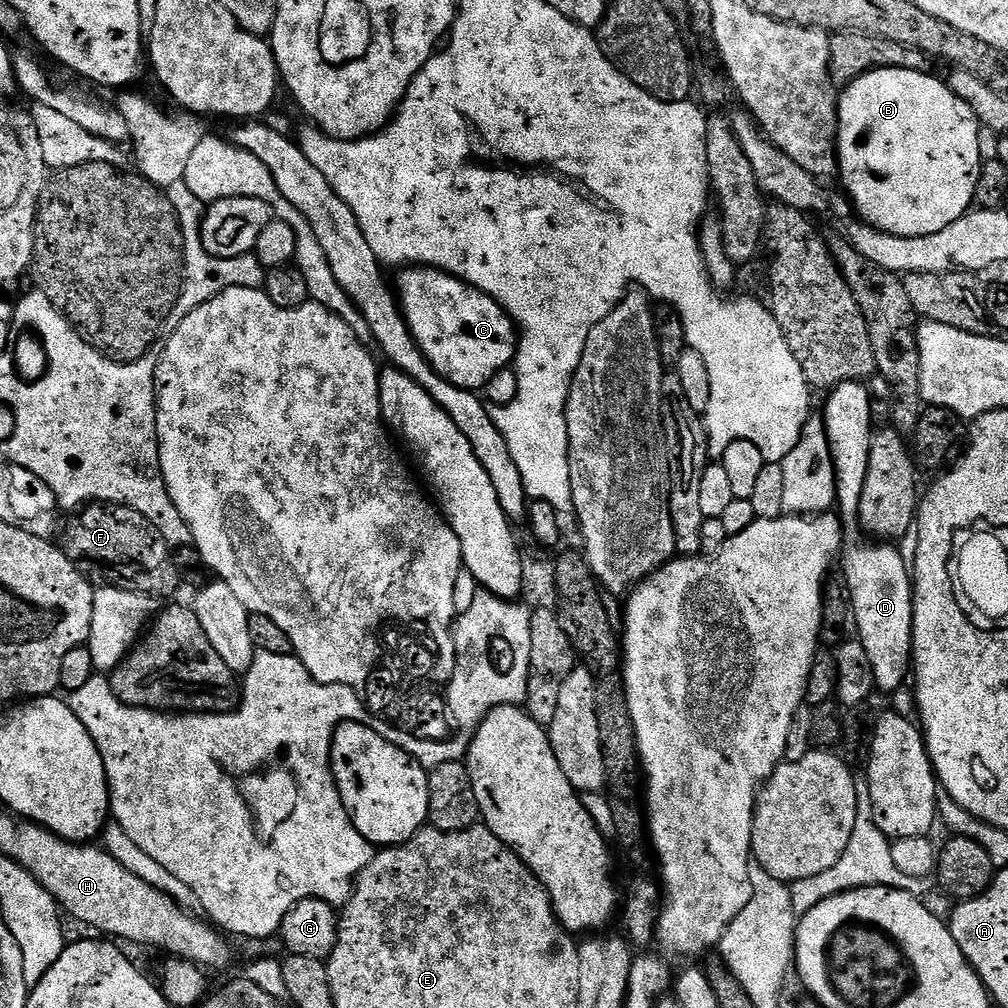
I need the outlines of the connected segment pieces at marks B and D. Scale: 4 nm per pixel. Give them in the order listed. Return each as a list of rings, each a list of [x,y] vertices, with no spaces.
[[[879,68],[873,72],[867,72],[865,76],[858,78],[839,93],[836,109],[838,180],[844,183],[845,190],[843,189],[843,191],[850,201],[855,215],[863,223],[869,224],[871,228],[877,228],[886,234],[894,234],[902,238],[918,238],[926,234],[938,234],[938,230],[946,230],[946,226],[950,226],[950,222],[958,222],[958,218],[962,218],[965,212],[973,207],[976,198],[976,183],[982,163],[980,132],[982,133],[982,125],[970,110],[970,106],[966,106],[966,102],[962,102],[962,98],[955,96],[947,83],[941,77],[939,80],[936,74],[898,70],[897,68]]]
[[[868,542],[865,548],[848,548],[845,547],[842,552],[842,564],[844,560],[844,580],[846,585],[846,596],[850,601],[850,616],[854,621],[856,620],[856,632],[855,635],[862,642],[862,646],[866,646],[866,654],[870,658],[870,666],[874,669],[874,678],[876,679],[877,689],[882,693],[884,692],[896,692],[904,684],[904,679],[909,679],[910,669],[913,667],[914,661],[912,659],[912,598],[914,595],[914,576],[910,571],[910,566],[902,558],[899,547],[896,546],[881,546],[876,542]]]

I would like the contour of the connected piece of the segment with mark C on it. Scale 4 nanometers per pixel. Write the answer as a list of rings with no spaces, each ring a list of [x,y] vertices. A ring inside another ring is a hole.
[[[408,266],[401,272],[404,273],[400,276],[400,288],[398,284],[400,309],[404,311],[406,322],[422,354],[442,379],[449,380],[459,388],[480,390],[490,382],[490,378],[494,378],[494,374],[498,374],[515,361],[518,329],[508,317],[506,309],[494,302],[494,298],[490,298],[465,280],[451,276],[449,272],[440,272],[436,268]]]

